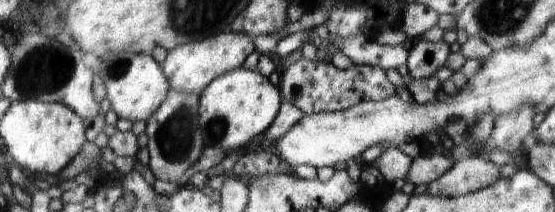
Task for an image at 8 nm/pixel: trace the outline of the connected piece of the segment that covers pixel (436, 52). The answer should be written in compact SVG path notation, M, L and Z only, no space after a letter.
M421 40L409 51L408 66L409 76L414 79L429 78L441 67L446 66L449 60L449 45L443 41L433 43Z

